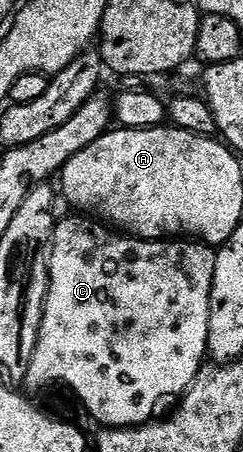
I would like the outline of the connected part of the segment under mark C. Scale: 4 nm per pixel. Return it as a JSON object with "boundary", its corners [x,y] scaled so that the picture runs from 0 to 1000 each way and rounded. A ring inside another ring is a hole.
{"boundary":[[[292,473],[267,487],[243,487],[222,500],[222,524],[206,529],[206,631],[189,644],[189,675],[173,688],[165,735],[132,801],[115,810],[103,856],[185,861],[222,832],[280,854],[321,858],[354,883],[358,914],[391,920],[420,942],[461,947],[560,947],[605,936],[638,918],[650,892],[679,876],[745,878],[786,845],[815,832],[815,821],[852,794],[848,759],[856,757],[856,686],[872,650],[872,615],[889,597],[889,558],[860,540],[802,535],[782,527],[675,531],[572,531],[486,509],[457,509],[432,493],[337,473]]]}

